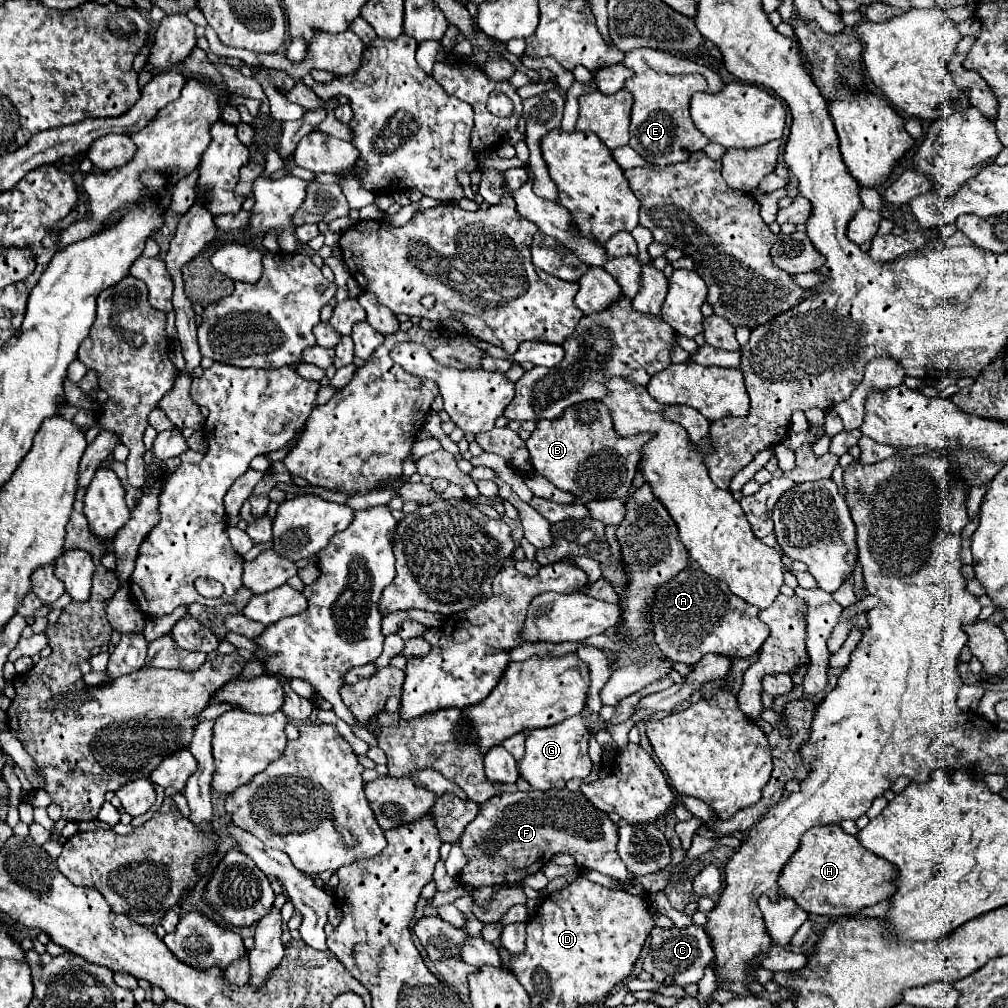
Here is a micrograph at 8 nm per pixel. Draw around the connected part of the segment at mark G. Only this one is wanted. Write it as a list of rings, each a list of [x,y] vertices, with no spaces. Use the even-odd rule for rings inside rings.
[[[595,713],[587,719],[577,715],[577,717],[569,717],[561,723],[557,723],[553,727],[525,731],[525,735],[527,735],[525,757],[517,763],[521,779],[525,779],[533,789],[541,789],[541,791],[563,789],[569,779],[585,779],[593,769],[593,763],[587,755],[587,739],[589,739],[587,725],[591,725],[593,731],[609,727],[609,723],[597,721],[597,713]]]

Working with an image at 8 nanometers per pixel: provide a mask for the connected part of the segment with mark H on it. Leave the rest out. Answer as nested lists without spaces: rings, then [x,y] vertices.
[[[823,825],[813,827],[803,835],[801,847],[779,877],[779,893],[795,899],[807,913],[827,917],[857,915],[861,909],[893,897],[897,891],[897,885],[893,883],[897,875],[897,867],[875,853],[869,853],[855,835],[845,833],[839,825]]]

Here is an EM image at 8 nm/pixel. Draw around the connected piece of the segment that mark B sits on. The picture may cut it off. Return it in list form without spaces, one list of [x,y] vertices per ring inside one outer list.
[[[591,399],[567,407],[557,419],[537,421],[535,431],[527,439],[527,449],[535,471],[549,479],[557,489],[573,493],[585,501],[623,499],[629,493],[637,471],[639,449],[651,437],[653,435],[649,433],[617,437],[609,409],[605,409],[601,401]]]

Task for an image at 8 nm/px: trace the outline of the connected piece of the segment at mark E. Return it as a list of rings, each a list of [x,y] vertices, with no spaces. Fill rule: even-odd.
[[[633,49],[633,53],[625,53],[623,63],[635,71],[635,75],[625,81],[625,89],[633,95],[629,147],[653,165],[675,165],[691,153],[703,151],[709,141],[705,141],[705,137],[693,129],[693,121],[689,121],[689,97],[697,91],[719,91],[723,87],[721,77],[707,67],[657,49]]]

